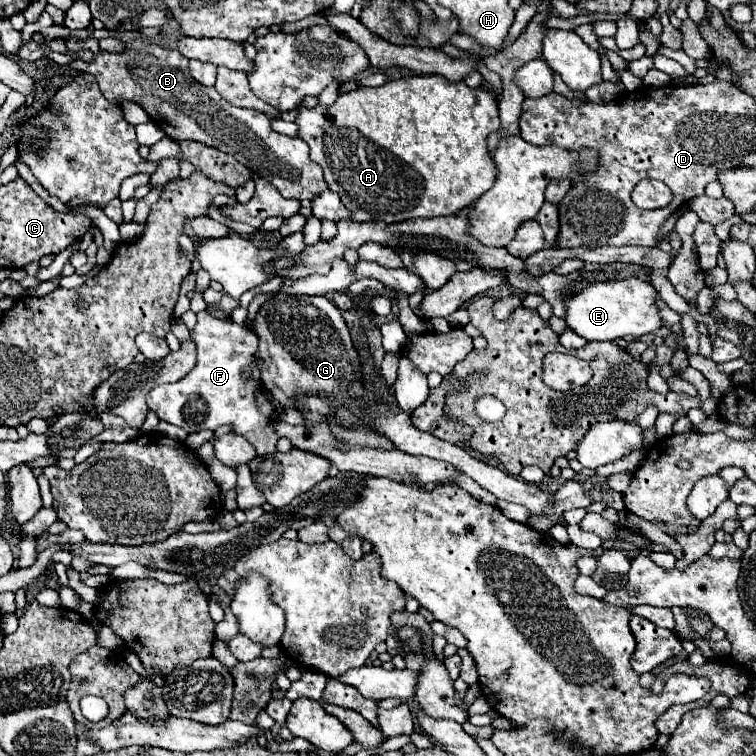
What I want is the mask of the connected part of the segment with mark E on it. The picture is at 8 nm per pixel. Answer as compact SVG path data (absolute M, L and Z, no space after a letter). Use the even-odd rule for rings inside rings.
M637 277L623 281L595 283L567 301L567 327L587 341L615 341L615 339L639 339L661 327L661 313L657 307L657 289Z

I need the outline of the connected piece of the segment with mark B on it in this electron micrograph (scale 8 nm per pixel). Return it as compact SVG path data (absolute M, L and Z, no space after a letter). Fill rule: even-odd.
M135 37L121 53L95 53L95 59L85 65L85 71L97 79L101 93L111 103L135 101L155 123L161 123L157 127L161 127L173 141L191 139L235 155L235 159L247 169L273 183L283 197L311 201L317 193L329 189L321 167L315 161L309 161L309 145L305 145L305 141L273 131L271 119L261 111L235 107L223 101L215 87L205 87L193 81L187 61L189 59L175 49L165 49L147 39Z

